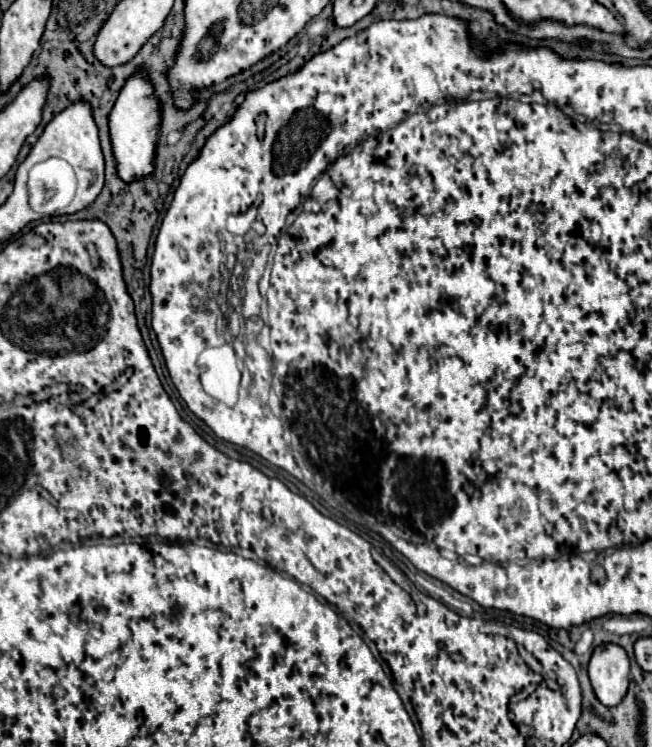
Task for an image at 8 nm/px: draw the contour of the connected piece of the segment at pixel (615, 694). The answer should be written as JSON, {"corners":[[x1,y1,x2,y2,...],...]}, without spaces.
{"corners":[[615,643,595,647,589,661,589,679,603,705,619,705,629,687,629,657,625,649]]}

